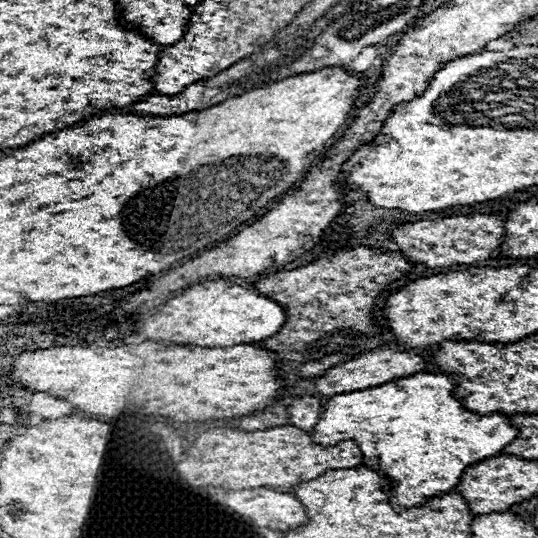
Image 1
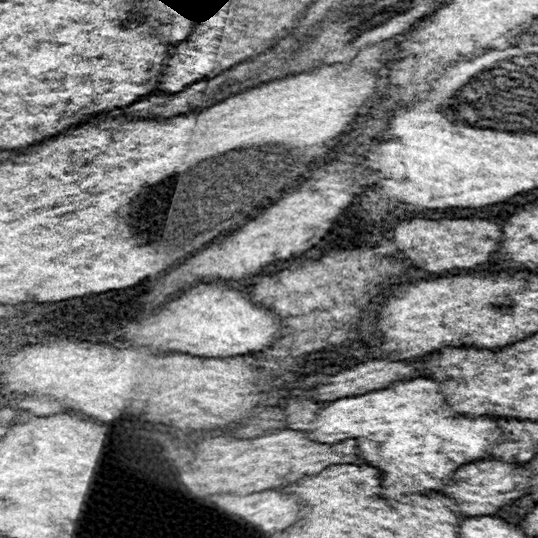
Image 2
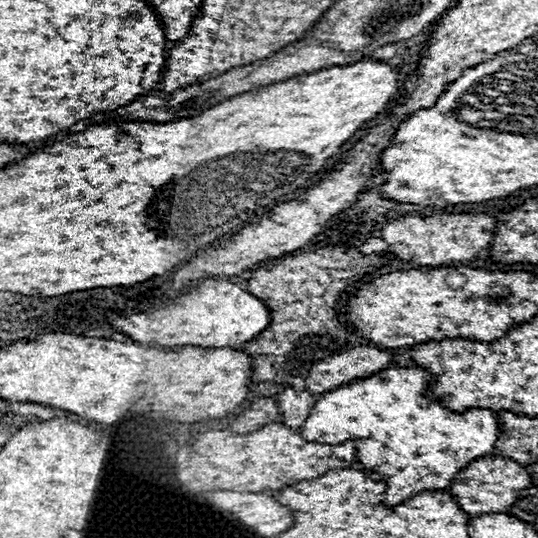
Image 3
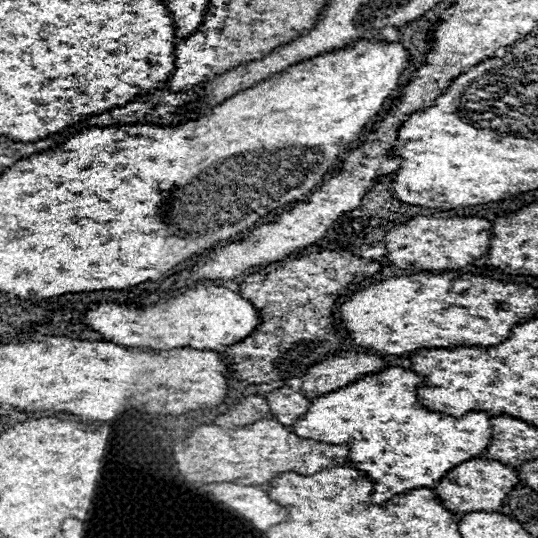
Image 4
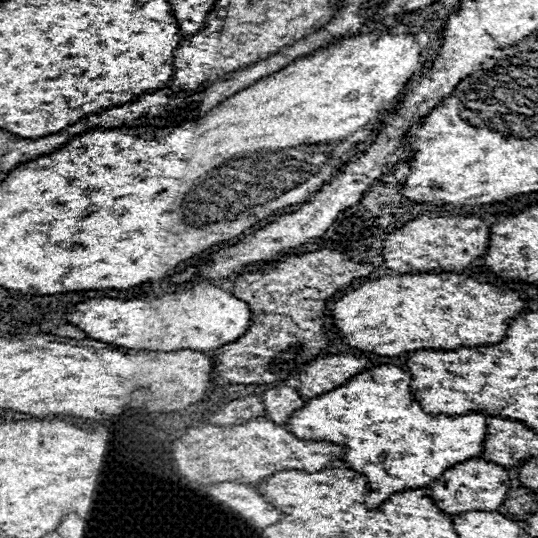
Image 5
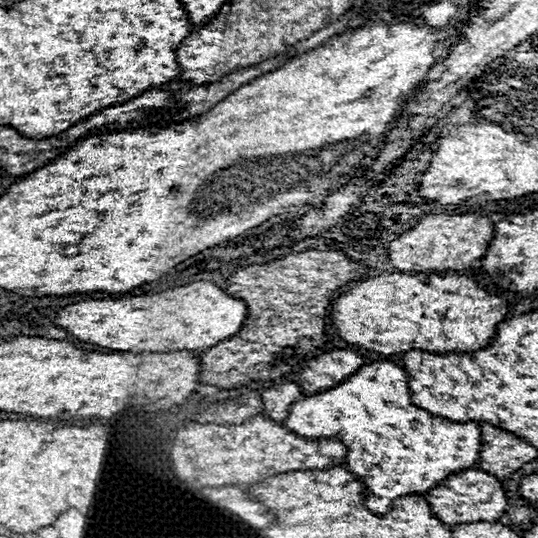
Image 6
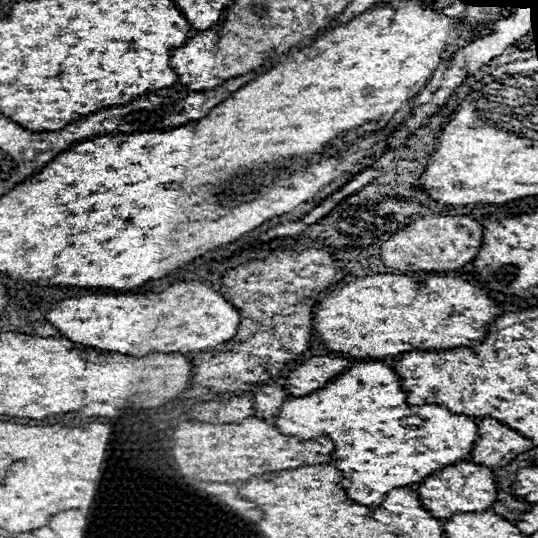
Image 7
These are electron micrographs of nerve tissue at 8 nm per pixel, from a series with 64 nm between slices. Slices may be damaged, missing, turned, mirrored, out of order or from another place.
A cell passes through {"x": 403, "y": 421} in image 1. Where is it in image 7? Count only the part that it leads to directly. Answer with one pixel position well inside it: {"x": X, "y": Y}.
{"x": 362, "y": 412}

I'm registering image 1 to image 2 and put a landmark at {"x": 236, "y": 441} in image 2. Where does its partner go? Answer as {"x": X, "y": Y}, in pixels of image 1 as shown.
{"x": 232, "y": 432}

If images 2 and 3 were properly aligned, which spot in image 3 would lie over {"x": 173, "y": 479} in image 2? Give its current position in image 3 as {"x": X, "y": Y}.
{"x": 170, "y": 477}

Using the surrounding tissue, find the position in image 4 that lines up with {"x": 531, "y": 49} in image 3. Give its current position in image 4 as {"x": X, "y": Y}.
{"x": 527, "y": 45}

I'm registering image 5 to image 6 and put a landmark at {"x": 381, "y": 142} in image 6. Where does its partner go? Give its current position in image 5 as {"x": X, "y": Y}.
{"x": 377, "y": 139}

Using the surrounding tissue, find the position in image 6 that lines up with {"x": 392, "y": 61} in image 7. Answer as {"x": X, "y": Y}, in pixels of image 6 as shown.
{"x": 392, "y": 63}

